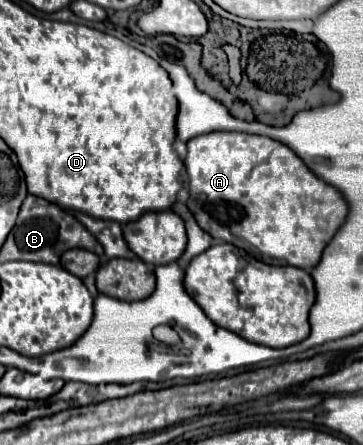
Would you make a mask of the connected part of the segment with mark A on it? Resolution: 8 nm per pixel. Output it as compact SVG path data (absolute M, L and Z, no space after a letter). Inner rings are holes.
M209 132L187 142L185 168L189 176L187 208L197 224L213 238L229 242L249 256L277 266L313 268L323 252L327 240L339 230L347 216L347 202L343 196L323 180L319 180L291 148L267 136L253 136L243 132Z

